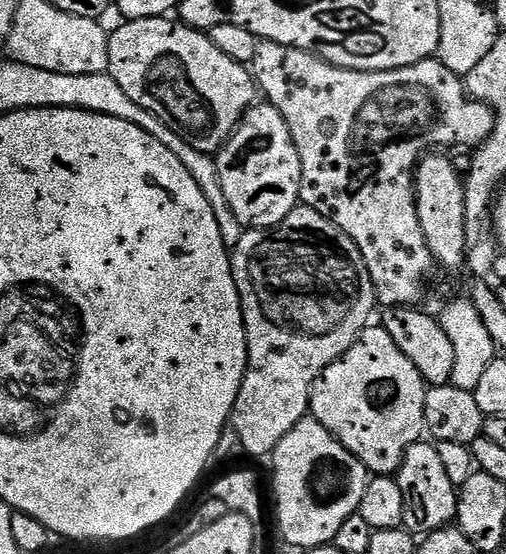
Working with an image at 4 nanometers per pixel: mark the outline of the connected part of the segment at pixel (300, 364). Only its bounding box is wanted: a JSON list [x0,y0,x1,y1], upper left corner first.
[231,205,377,456]

